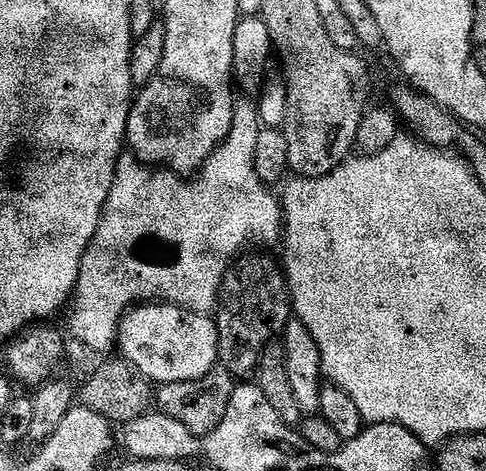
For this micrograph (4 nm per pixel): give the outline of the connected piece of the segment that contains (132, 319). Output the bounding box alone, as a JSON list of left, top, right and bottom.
[117,302,218,385]

